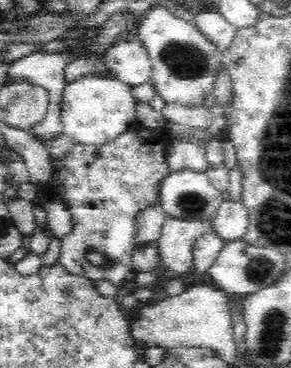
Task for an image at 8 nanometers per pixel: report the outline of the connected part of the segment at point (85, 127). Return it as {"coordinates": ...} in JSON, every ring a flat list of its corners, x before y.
{"coordinates":[[90,73,72,82,66,82,59,110,61,124,65,134,75,143,93,146,108,144,137,123,136,103,131,85,109,76,101,77]]}

